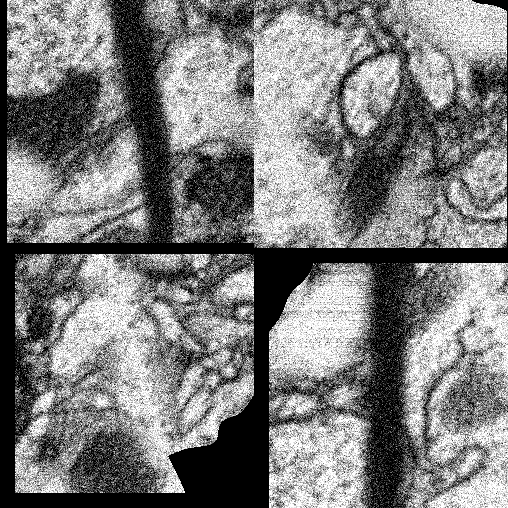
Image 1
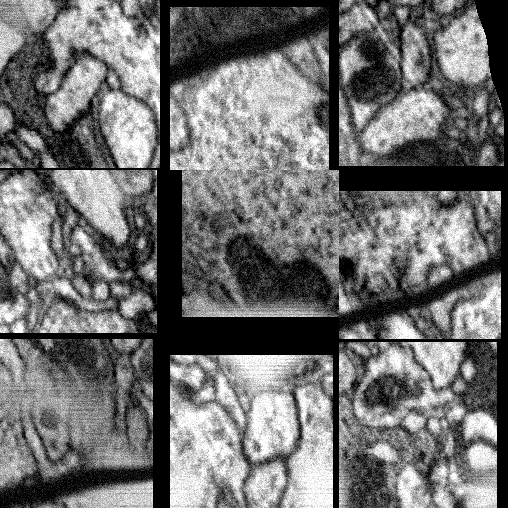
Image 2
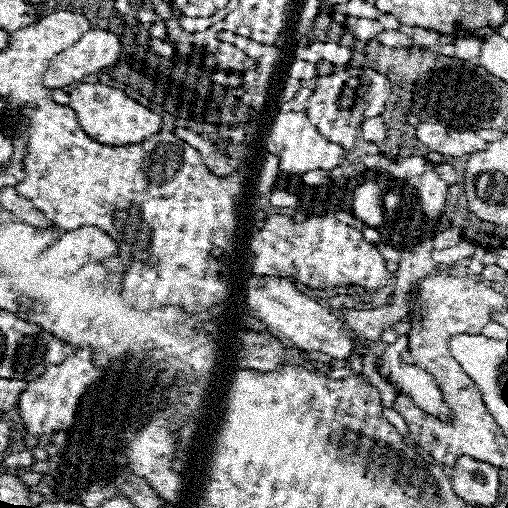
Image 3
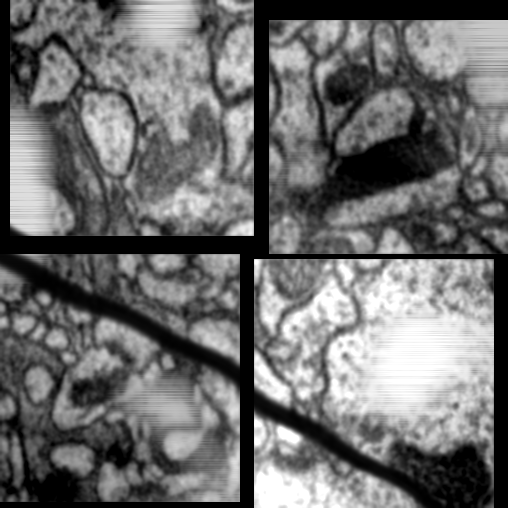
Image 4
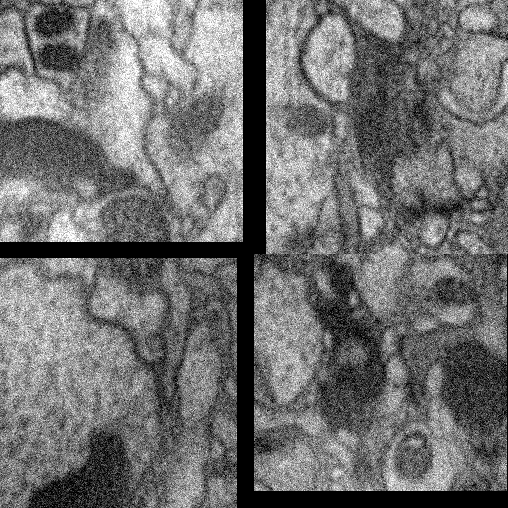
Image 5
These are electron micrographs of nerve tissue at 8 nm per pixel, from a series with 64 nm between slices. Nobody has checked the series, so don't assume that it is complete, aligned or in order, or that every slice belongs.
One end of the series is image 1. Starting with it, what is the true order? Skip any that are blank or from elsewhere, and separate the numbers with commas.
1, 5, 3, 2, 4

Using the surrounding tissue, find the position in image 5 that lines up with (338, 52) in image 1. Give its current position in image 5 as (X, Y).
(283, 38)

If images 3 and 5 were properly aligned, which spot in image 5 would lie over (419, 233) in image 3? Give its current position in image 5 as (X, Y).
(342, 410)

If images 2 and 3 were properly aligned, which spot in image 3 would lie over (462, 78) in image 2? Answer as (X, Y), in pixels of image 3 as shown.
(3, 439)

